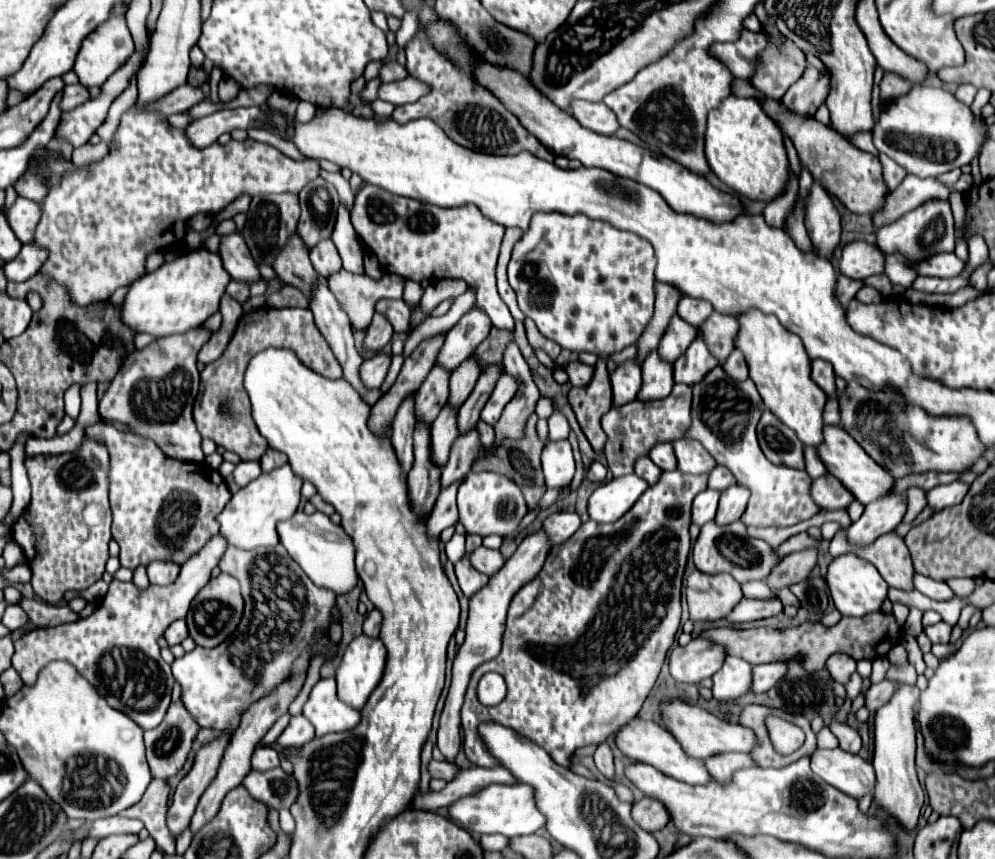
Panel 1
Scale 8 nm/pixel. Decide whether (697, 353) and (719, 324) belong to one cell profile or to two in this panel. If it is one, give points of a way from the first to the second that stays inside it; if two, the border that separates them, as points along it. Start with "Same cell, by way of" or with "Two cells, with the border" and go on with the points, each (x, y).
Two cells, with the border (698, 336), (700, 340), (704, 341), (704, 344), (707, 344), (708, 352), (711, 352), (711, 355), (718, 361), (718, 366)

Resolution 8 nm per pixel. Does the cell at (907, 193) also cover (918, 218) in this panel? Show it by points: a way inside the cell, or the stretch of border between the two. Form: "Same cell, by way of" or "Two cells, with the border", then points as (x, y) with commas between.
Two cells, with the border (876, 232), (884, 226), (898, 221), (905, 213), (916, 209), (925, 201), (948, 199)

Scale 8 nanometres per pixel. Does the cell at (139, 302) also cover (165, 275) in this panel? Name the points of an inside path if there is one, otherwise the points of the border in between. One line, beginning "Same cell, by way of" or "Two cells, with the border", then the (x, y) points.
Same cell, by way of (150, 294)

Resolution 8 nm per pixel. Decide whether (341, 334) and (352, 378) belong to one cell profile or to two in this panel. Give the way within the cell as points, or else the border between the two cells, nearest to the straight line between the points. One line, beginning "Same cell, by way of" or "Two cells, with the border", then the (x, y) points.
Same cell, by way of (349, 344), (350, 365)

